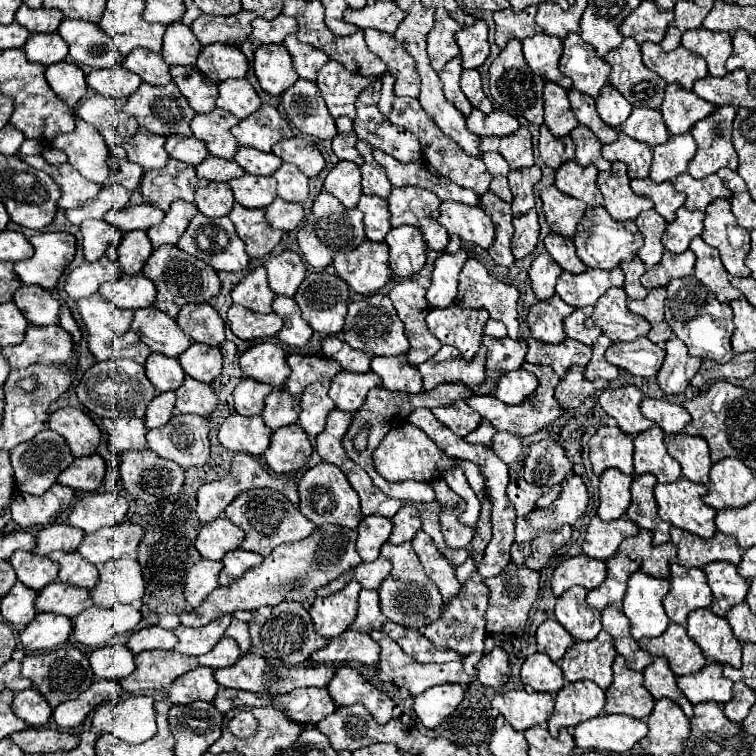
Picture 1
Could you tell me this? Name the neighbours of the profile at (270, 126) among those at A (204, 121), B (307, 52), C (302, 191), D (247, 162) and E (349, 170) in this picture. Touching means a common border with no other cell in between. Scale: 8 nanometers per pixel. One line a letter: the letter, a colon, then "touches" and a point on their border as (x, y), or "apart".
A: touches (232, 133)
B: apart
C: apart
D: touches (255, 148)
E: apart

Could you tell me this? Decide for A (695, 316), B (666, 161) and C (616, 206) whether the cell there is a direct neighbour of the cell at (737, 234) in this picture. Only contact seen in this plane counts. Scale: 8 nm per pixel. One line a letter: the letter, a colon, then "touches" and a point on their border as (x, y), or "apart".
A: apart
B: apart
C: apart

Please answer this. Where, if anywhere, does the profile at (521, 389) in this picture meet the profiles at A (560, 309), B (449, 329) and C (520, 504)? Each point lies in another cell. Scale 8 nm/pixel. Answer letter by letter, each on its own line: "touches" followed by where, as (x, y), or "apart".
A: apart
B: apart
C: apart

